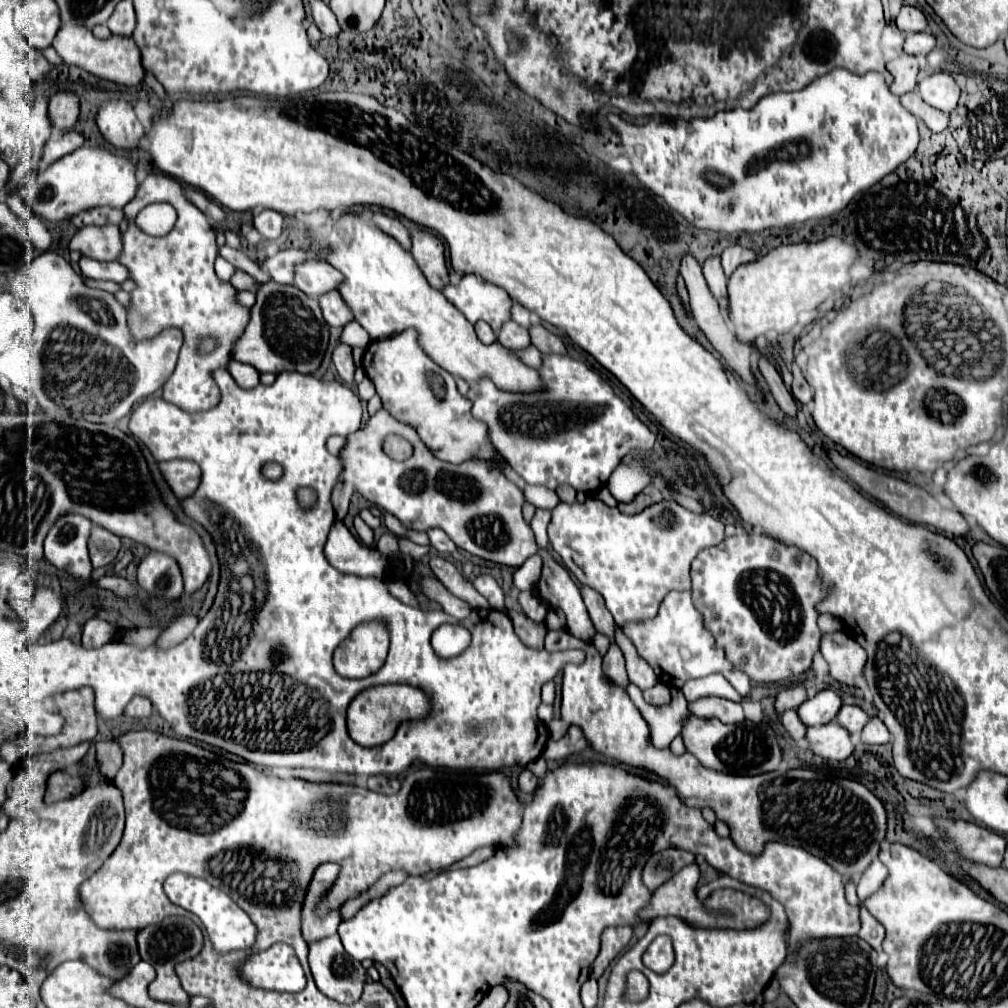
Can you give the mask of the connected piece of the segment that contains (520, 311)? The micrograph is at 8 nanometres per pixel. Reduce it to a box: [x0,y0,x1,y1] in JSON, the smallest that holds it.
[512,303,532,329]

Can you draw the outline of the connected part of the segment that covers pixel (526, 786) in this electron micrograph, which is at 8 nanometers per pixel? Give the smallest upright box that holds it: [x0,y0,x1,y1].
[518,769,538,793]

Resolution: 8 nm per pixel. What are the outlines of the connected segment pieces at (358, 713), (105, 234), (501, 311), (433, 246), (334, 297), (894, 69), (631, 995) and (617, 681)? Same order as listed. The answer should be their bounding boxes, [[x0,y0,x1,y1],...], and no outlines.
[[348,685,430,745],[70,225,122,261],[442,275,510,333],[412,231,448,291],[318,291,354,327],[888,55,918,95],[626,971,649,1001],[602,645,628,689]]

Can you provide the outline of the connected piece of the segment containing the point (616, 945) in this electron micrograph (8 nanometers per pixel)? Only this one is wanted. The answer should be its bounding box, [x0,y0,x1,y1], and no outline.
[591,927,632,980]

